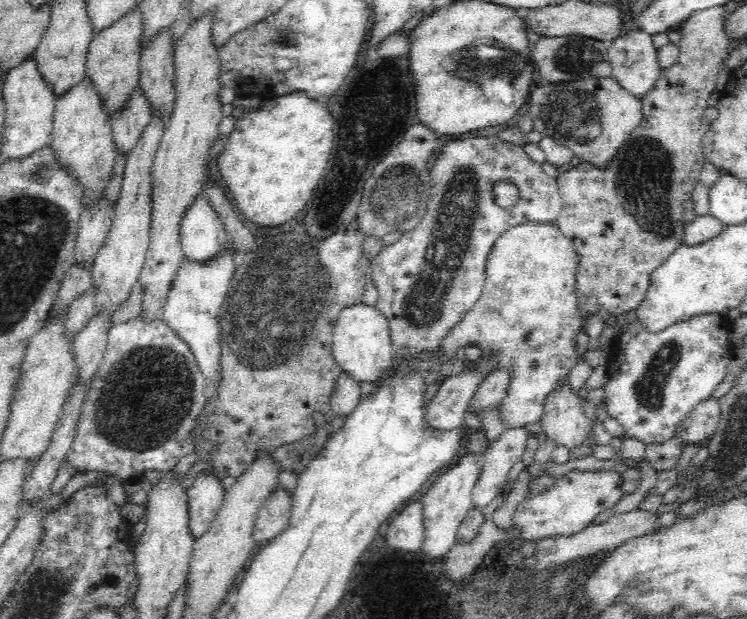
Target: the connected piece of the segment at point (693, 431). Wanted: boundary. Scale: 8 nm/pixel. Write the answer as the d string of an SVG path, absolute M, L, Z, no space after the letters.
M710 398L704 400L690 412L690 416L677 428L676 435L681 436L691 444L706 440L714 434L714 428L719 420L719 400Z

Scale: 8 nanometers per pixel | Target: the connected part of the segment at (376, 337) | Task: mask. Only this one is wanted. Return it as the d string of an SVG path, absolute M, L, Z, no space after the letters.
M364 303L345 308L333 330L332 355L336 366L351 380L382 382L391 366L391 341L388 321L375 306Z

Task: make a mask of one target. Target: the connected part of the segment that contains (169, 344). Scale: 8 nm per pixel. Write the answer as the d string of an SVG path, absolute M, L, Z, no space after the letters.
M136 318L112 327L102 365L86 391L65 461L79 472L100 472L128 483L148 471L168 474L182 456L193 451L190 443L186 443L186 434L204 412L207 402L204 380L190 348L167 328L162 318L149 325Z

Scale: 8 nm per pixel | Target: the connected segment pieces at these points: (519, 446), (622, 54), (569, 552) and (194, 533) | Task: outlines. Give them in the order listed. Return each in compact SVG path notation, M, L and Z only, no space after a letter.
M526 427L515 428L504 431L500 438L489 446L484 454L482 474L479 474L472 491L474 507L482 509L500 495L498 489L507 483L507 475L514 463L521 460L521 454L526 450L526 442L530 437L532 433Z
M636 31L621 34L608 47L611 76L626 92L642 100L661 73L656 52L650 35Z
M634 509L629 513L617 516L605 523L599 523L597 525L588 525L584 530L577 532L570 536L555 536L540 539L535 556L537 563L533 565L534 572L540 572L542 568L548 568L550 564L562 564L566 560L572 560L574 556L586 556L600 554L602 556L607 555L611 551L615 551L620 548L624 543L627 543L630 539L635 539L646 535L648 528L654 524L658 515L652 512L645 512L639 509Z
M200 473L194 485L186 490L186 510L190 538L202 538L223 505L225 489L215 479L214 474Z

